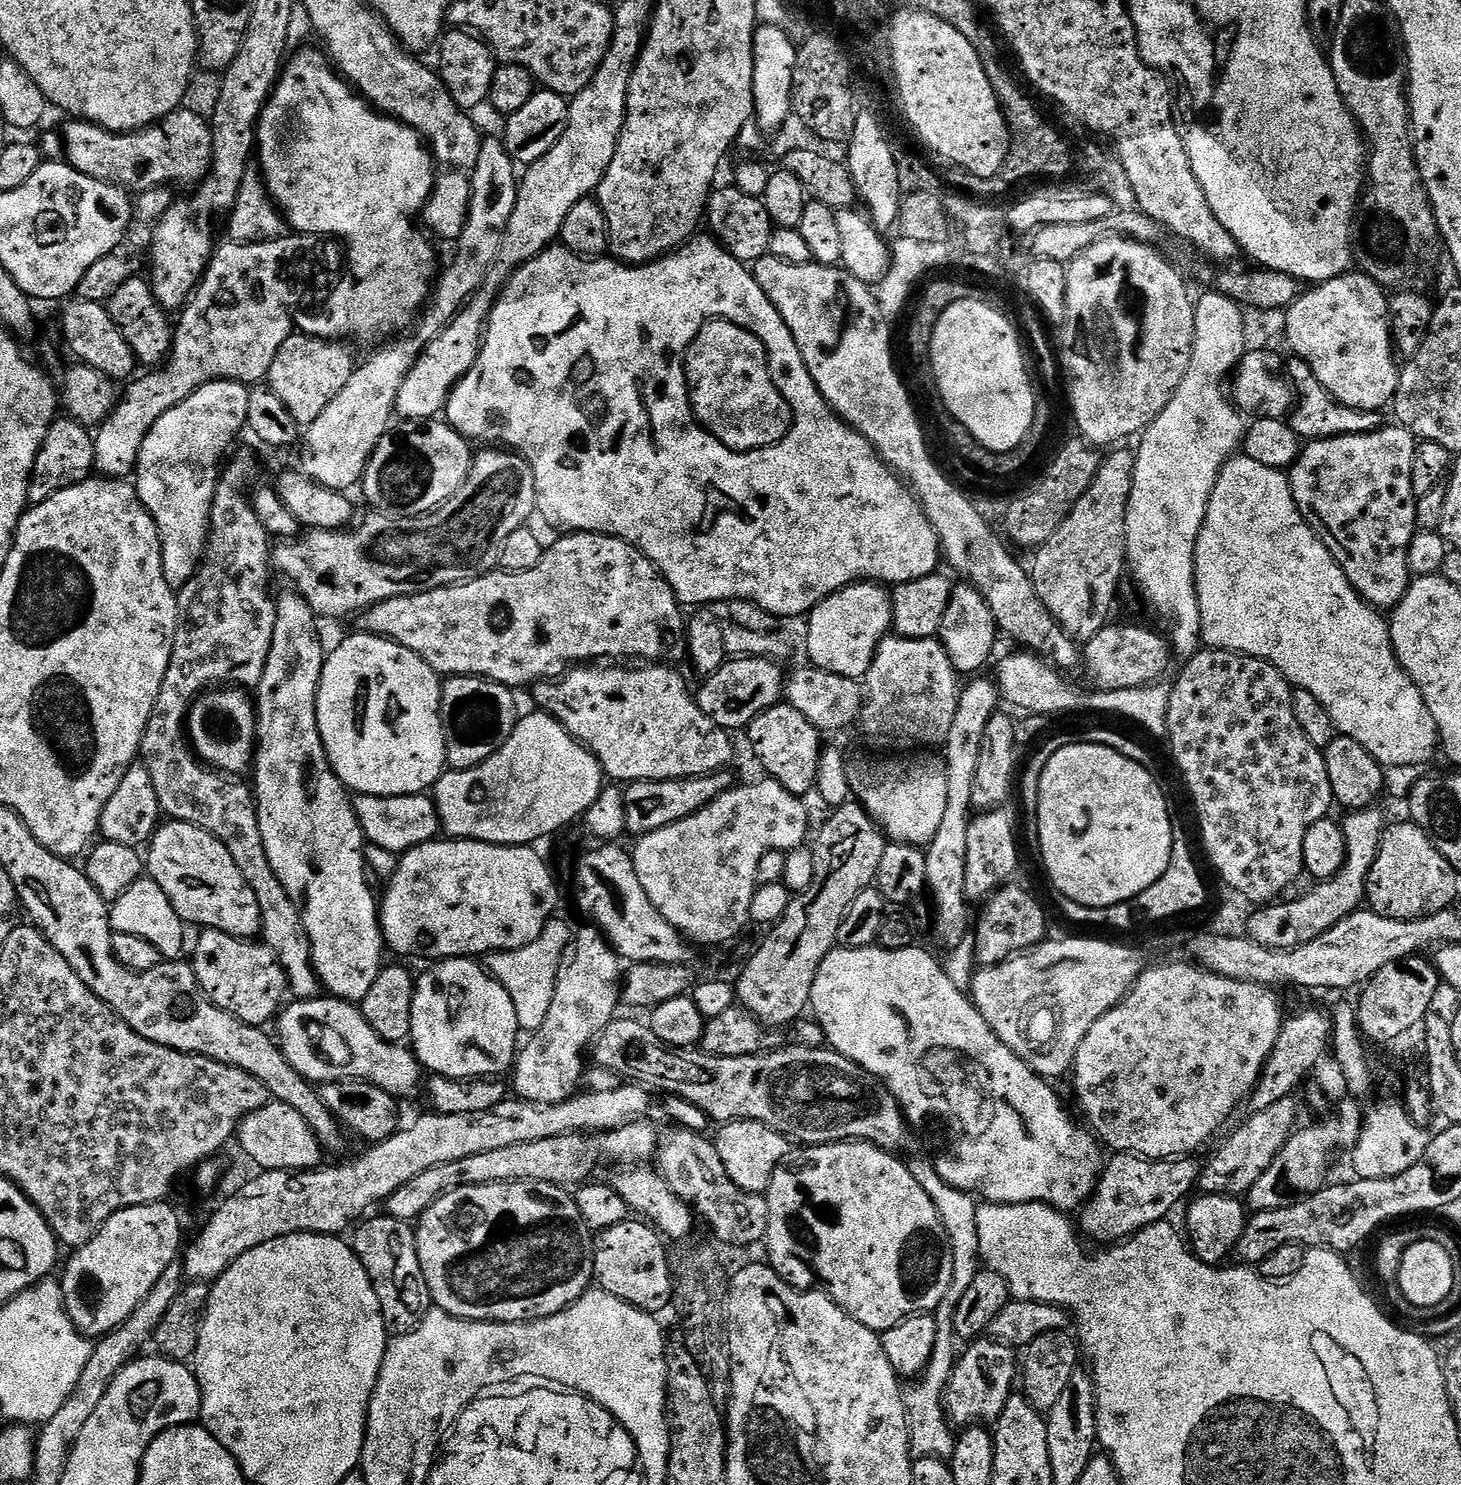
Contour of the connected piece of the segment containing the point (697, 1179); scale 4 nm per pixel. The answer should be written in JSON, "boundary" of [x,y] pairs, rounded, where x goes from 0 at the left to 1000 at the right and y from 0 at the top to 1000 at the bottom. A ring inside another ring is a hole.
{"boundary":[[[463,761],[460,766],[454,768],[450,776],[450,789],[463,805],[466,805],[475,814],[476,818],[487,826],[487,830],[496,838],[502,838],[504,840],[509,840],[511,838],[517,838],[526,832],[526,809],[520,803],[511,803],[505,799],[497,791],[497,785],[494,785],[494,780],[491,780],[489,770],[484,764],[478,762]]]}

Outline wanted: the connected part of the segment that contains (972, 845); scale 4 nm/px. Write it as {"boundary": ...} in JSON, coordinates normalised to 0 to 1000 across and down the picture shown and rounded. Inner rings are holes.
{"boundary":[[[687,543],[671,546],[663,553],[661,562],[661,601],[663,607],[676,607],[693,592],[698,582],[698,568],[695,566],[695,549]]]}

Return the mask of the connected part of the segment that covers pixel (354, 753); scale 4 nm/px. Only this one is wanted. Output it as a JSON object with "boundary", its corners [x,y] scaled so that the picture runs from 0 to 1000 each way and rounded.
{"boundary":[[[238,428],[224,440],[216,468],[218,492],[227,520],[235,530],[247,536],[287,536],[305,519],[307,508],[301,486],[302,456],[286,440],[261,428]]]}

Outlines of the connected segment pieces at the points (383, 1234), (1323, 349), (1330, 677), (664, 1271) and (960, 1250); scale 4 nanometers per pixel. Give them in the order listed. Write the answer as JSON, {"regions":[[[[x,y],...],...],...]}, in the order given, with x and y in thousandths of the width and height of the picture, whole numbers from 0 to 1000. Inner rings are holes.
{"regions":[[[[265,818],[257,819],[250,821],[240,830],[240,837],[248,853],[251,853],[251,858],[253,858],[253,863],[256,866],[256,871],[259,871],[266,900],[277,900],[287,892],[294,881],[289,850],[286,850],[285,831],[280,822],[271,822]]],[[[925,182],[912,189],[901,191],[899,197],[890,199],[881,208],[881,232],[887,236],[886,239],[897,246],[899,255],[910,263],[916,271],[927,276],[943,277],[956,269],[958,259],[959,246],[956,246],[957,238],[953,231],[953,217],[950,211],[951,200],[943,190],[940,190],[933,182]]],[[[847,306],[841,310],[835,318],[835,322],[828,334],[824,354],[820,360],[817,378],[819,379],[820,408],[823,411],[821,430],[826,436],[869,444],[882,457],[882,460],[884,461],[885,464],[897,465],[897,467],[899,467],[899,470],[902,470],[902,473],[905,473],[905,475],[908,475],[910,484],[913,484],[913,489],[916,495],[927,497],[927,500],[932,502],[948,518],[969,517],[971,514],[979,513],[980,508],[984,506],[986,494],[982,489],[982,484],[979,484],[979,478],[976,478],[976,473],[973,470],[971,462],[968,462],[968,459],[962,454],[962,451],[958,449],[956,438],[953,436],[953,424],[948,413],[940,409],[928,399],[927,395],[921,389],[919,381],[916,381],[916,378],[910,373],[910,370],[908,370],[908,368],[903,364],[902,360],[899,360],[899,357],[894,352],[894,349],[891,349],[891,346],[888,343],[888,338],[886,338],[886,333],[882,321],[877,316],[864,314],[864,311],[858,311],[858,308],[851,306]]],[[[435,820],[426,822],[423,826],[410,830],[407,835],[407,862],[410,869],[416,870],[420,874],[444,885],[458,883],[461,877],[461,852],[459,848],[457,851],[454,838],[455,833],[446,824]]],[[[624,779],[621,782],[623,791],[631,799],[634,805],[639,809],[640,814],[648,827],[651,834],[652,844],[654,845],[653,863],[648,874],[641,881],[639,886],[642,893],[640,901],[639,911],[635,918],[632,926],[625,932],[623,936],[619,937],[619,948],[621,949],[622,968],[624,970],[624,978],[628,982],[638,981],[639,982],[650,983],[654,976],[655,968],[646,949],[646,941],[649,931],[654,921],[655,917],[659,914],[661,909],[661,902],[654,897],[654,882],[658,874],[664,867],[667,861],[671,856],[671,839],[669,838],[669,815],[670,811],[665,803],[656,801],[650,799],[642,791],[640,783],[636,780]]]]}

